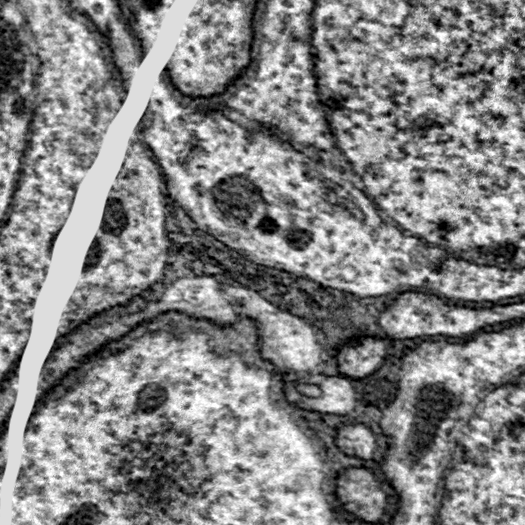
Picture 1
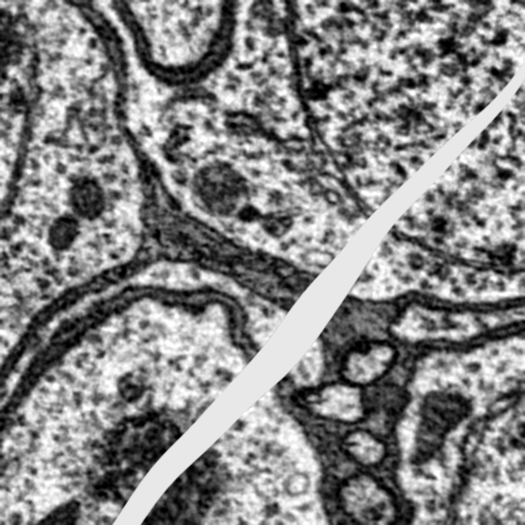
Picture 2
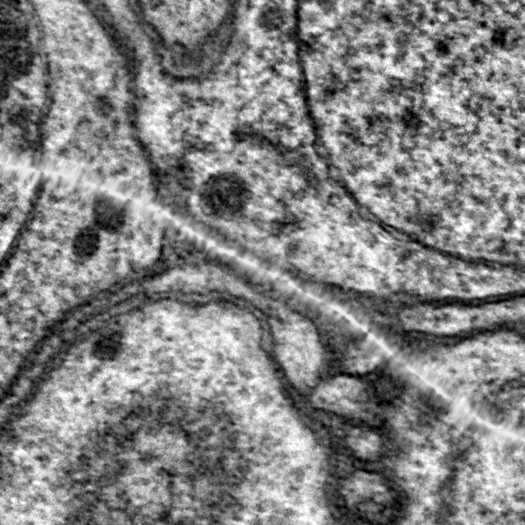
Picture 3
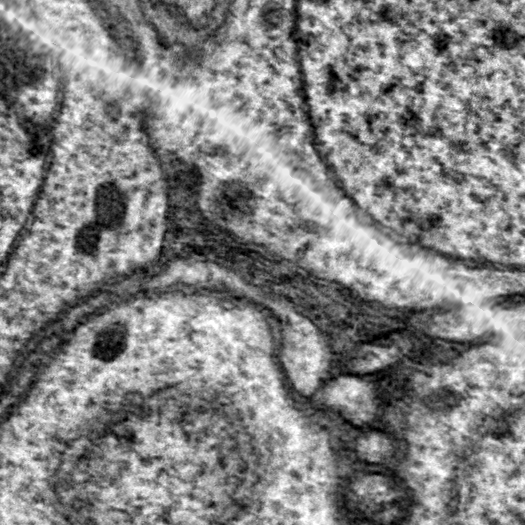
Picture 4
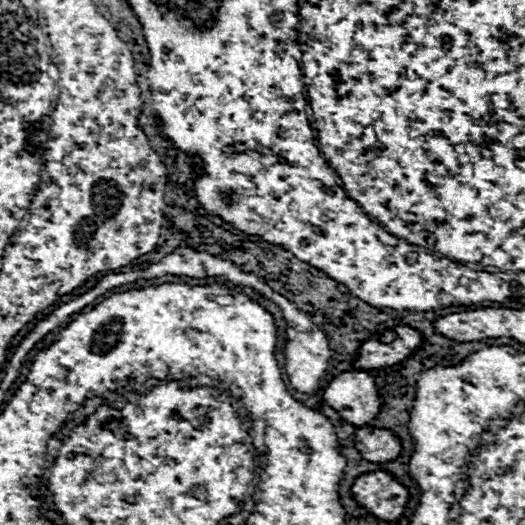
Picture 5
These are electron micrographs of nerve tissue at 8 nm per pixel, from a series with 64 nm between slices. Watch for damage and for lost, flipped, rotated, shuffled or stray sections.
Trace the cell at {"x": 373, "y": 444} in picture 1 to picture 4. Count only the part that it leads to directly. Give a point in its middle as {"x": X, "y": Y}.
{"x": 374, "y": 448}

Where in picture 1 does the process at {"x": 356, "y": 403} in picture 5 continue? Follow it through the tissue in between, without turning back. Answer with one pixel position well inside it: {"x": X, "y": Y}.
{"x": 338, "y": 395}

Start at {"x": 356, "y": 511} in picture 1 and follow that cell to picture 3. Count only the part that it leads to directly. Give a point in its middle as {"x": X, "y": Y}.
{"x": 363, "y": 486}

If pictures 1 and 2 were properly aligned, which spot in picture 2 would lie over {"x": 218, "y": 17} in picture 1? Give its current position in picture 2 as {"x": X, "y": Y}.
{"x": 195, "y": 2}

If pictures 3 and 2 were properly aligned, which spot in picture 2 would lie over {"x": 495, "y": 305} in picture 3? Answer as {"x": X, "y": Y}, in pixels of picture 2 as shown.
{"x": 505, "y": 311}

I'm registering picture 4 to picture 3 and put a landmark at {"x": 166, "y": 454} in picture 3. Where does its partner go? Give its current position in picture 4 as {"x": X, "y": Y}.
{"x": 166, "y": 455}

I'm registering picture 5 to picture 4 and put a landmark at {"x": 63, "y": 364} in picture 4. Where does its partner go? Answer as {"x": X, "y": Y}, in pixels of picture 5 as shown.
{"x": 58, "y": 361}

